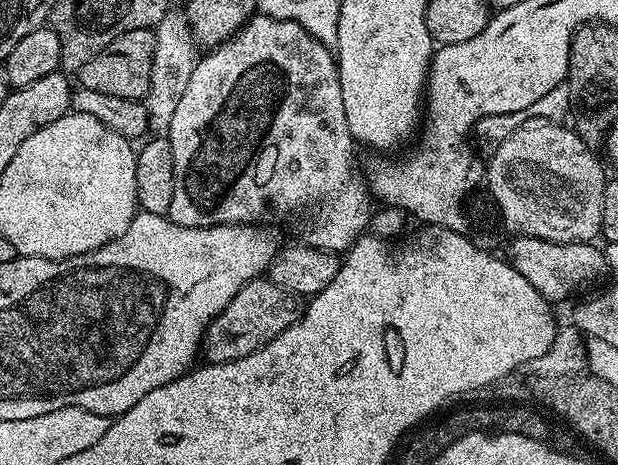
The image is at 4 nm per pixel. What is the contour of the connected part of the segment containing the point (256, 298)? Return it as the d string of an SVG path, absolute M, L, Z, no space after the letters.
M259 277L248 281L230 304L224 308L206 327L206 335L202 338L201 354L206 363L227 363L240 357L248 357L256 349L268 345L272 338L270 318L273 317L274 295L276 288L269 278Z

